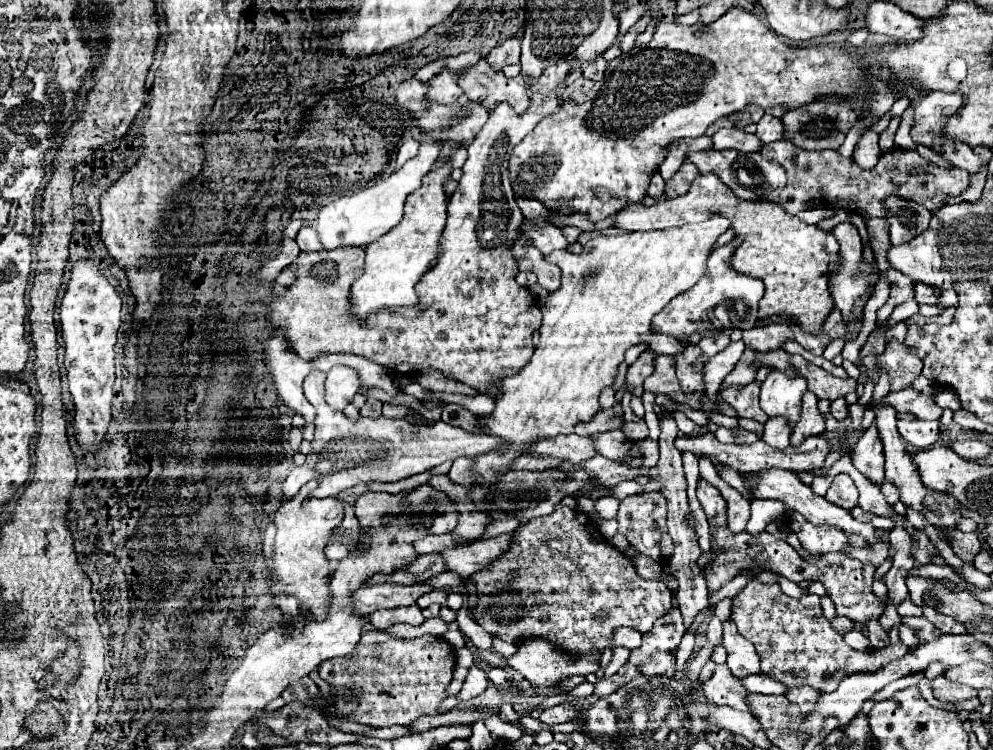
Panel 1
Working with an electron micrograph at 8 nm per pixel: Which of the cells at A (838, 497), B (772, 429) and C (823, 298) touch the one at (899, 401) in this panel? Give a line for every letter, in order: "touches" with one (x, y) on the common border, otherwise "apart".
A: apart
B: apart
C: apart

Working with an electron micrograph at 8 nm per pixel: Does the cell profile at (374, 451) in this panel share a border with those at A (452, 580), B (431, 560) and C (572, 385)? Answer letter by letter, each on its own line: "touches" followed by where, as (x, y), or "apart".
A: apart
B: apart
C: touches (494, 450)

